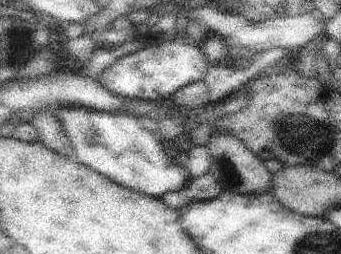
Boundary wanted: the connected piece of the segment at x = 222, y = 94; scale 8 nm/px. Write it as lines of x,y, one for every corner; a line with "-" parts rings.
211,63
202,78
209,89
210,106
220,104
242,92
248,84
247,80
249,78
245,78
243,72
239,72
239,69
232,65
218,66
216,63

